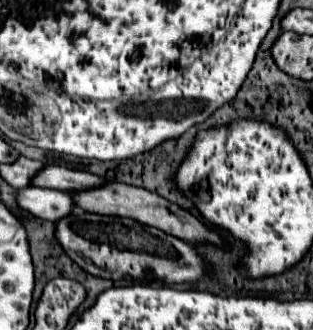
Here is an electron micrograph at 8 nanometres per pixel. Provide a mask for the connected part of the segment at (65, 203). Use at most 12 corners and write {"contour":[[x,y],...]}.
{"contour":[[16,189],[16,203],[34,217],[54,221],[72,211],[64,191]]}

